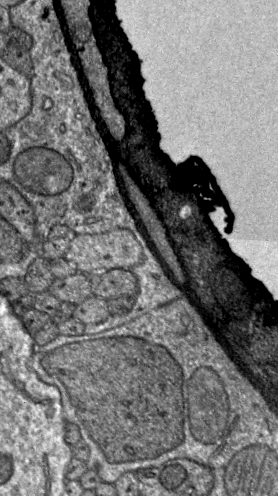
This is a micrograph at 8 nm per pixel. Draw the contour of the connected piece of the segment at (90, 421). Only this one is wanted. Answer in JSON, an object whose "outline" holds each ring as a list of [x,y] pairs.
{"outline":[[[133,337],[88,340],[51,351],[41,365],[65,386],[78,417],[107,462],[156,459],[183,442],[183,373],[165,348]]]}

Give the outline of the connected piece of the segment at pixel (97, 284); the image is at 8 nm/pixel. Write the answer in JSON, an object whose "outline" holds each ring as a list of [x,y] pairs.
{"outline":[[[114,269],[88,276],[92,296],[107,301],[116,298],[134,298],[137,292],[137,280],[131,270]]]}

